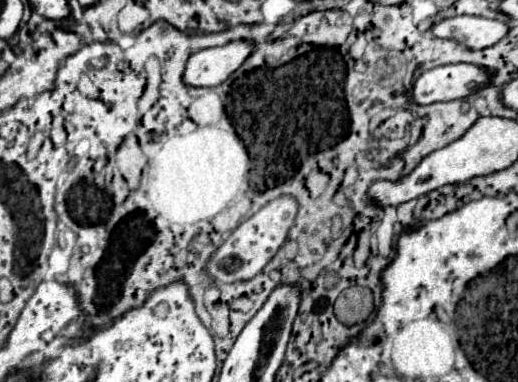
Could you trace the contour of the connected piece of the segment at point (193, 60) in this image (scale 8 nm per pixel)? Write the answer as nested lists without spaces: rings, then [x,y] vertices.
[[[233,41],[223,47],[201,49],[187,59],[183,83],[191,87],[215,87],[223,83],[253,51],[249,41]]]

